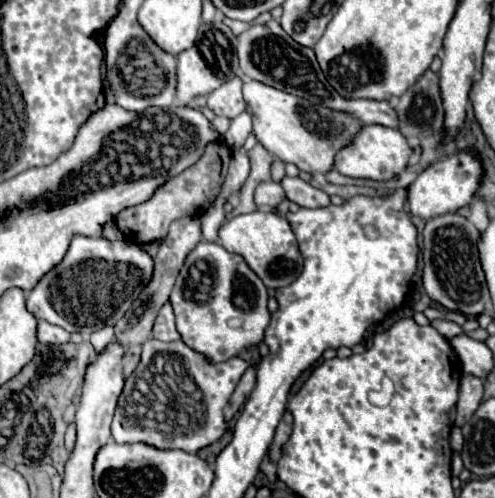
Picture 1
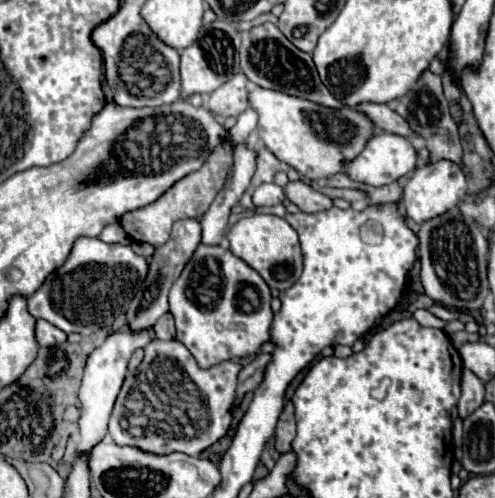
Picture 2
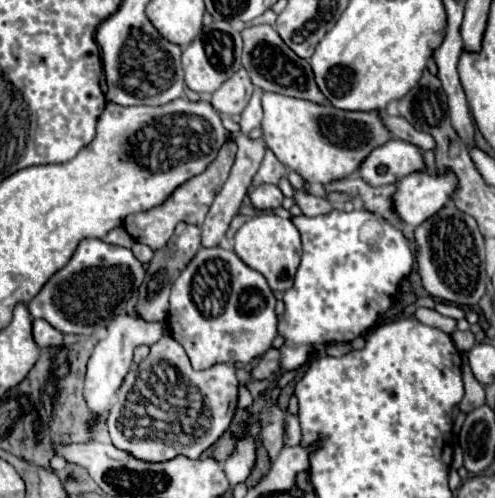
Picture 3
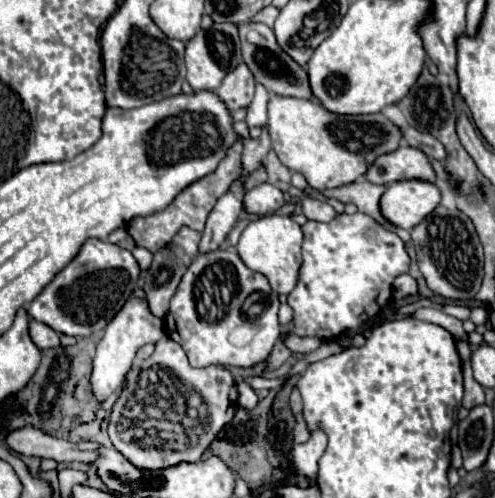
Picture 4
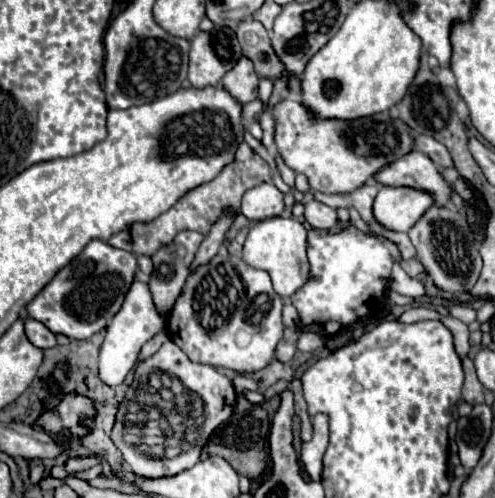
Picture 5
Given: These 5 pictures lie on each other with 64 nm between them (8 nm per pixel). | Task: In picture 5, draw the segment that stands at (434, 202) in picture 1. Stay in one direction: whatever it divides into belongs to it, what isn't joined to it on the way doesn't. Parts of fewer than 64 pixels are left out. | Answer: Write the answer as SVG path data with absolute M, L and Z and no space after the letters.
M384 186L374 200L374 218L388 230L408 232L432 204L428 192Z

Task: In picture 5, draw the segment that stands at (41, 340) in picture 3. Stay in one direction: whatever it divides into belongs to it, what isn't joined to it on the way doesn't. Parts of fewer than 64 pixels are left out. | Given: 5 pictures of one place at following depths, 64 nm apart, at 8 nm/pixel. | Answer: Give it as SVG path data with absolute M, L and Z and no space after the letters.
M26 316L24 318L24 328L28 340L36 347L44 350L57 345L56 335L50 332L44 324L40 324L38 320Z

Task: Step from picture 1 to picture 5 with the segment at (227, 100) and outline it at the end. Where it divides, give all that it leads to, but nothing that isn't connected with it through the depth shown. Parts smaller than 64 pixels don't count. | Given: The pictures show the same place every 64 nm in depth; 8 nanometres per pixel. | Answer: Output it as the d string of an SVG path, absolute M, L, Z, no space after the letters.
M242 56L236 66L232 70L226 72L226 76L222 78L222 86L242 104L250 102L256 98L258 94L258 72L256 68L252 68L252 60L248 60L248 56Z

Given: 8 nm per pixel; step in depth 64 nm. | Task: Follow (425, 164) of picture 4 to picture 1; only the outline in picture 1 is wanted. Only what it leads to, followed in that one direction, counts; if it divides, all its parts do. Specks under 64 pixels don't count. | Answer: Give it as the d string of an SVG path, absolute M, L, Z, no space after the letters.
M364 126L356 140L342 148L336 154L336 170L350 178L366 178L374 182L386 182L396 178L404 168L408 166L408 160L412 156L412 148L408 146L406 138L400 134L400 130L386 128L386 126Z

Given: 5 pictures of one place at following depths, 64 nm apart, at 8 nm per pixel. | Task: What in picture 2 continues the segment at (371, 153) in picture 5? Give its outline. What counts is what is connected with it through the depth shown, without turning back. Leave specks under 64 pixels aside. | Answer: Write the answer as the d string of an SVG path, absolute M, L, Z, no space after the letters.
M260 86L250 88L250 104L258 112L258 134L266 148L308 180L330 178L344 172L344 160L352 160L376 134L376 126L356 108L326 108L304 98L288 96Z

